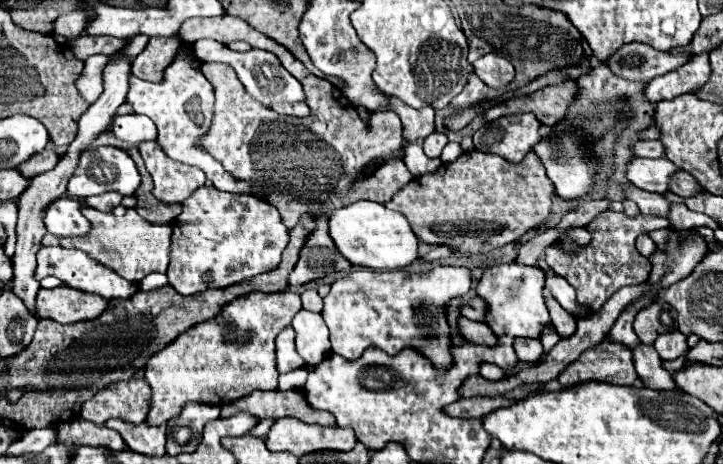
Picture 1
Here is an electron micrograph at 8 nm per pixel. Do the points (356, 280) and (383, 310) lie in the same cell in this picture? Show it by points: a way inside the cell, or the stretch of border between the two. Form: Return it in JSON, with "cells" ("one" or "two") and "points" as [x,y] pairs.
{"cells":"one","points":[[371,295]]}

